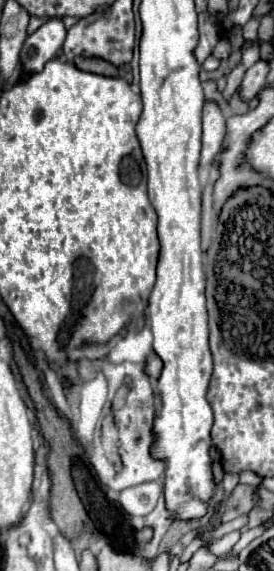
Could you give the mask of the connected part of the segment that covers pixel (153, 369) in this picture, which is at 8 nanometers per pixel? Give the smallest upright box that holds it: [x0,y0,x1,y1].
[145,351,163,381]

